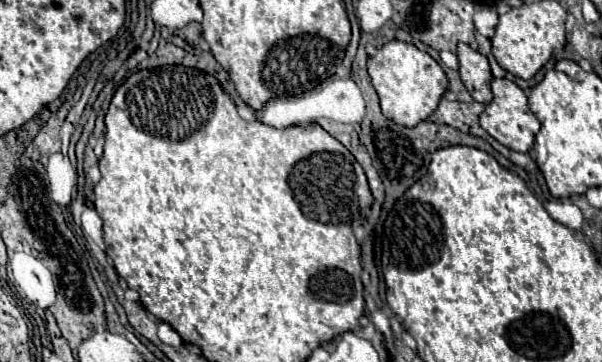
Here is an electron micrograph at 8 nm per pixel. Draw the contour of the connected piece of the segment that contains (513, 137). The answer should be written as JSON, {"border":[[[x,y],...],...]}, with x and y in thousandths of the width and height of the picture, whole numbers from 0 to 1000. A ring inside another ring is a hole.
{"border":[[[819,218],[816,251],[819,251],[819,279],[796,318],[799,351],[816,378],[822,378],[832,401],[839,401],[839,406],[846,406],[852,417],[862,417],[862,423],[879,423],[879,412],[885,406],[885,390],[889,390],[889,367],[895,362],[895,334],[882,312],[869,246],[862,246],[846,218]]]}

